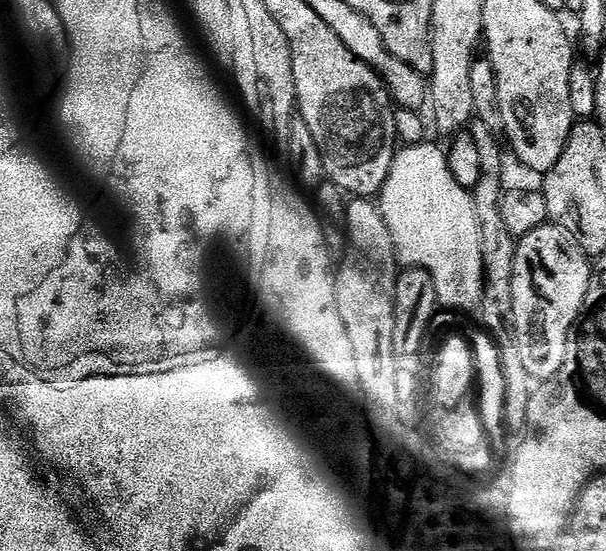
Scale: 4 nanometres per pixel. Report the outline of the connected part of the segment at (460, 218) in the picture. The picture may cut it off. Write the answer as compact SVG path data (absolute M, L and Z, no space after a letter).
M426 140L415 145L404 145L398 151L393 160L393 168L389 172L389 176L385 180L383 189L377 195L377 205L380 212L385 216L385 224L389 224L389 232L393 236L393 244L395 245L395 254L399 257L400 267L414 268L416 270L427 270L429 276L433 276L433 284L435 291L439 297L439 306L445 308L448 306L451 310L476 310L482 307L485 301L485 283L483 280L483 263L485 261L485 247L483 244L483 233L479 227L477 220L477 208L472 191L465 189L461 184L457 184L457 180L453 176L453 172L447 163L448 151L443 150L439 146L434 146L431 140Z

